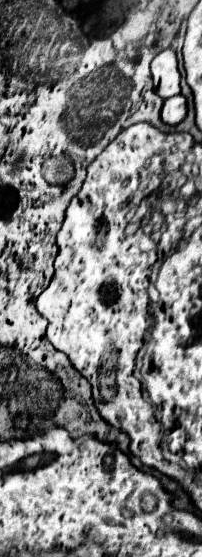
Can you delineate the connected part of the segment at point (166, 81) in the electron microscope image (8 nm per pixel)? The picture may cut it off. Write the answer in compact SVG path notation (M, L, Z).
M172 48L162 50L152 60L152 80L160 98L172 98L180 94L180 72L178 58Z

